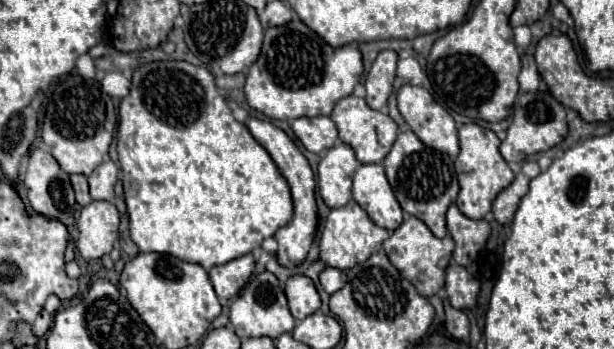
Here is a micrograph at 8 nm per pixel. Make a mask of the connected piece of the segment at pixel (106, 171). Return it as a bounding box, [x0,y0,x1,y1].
[88,161,118,201]

